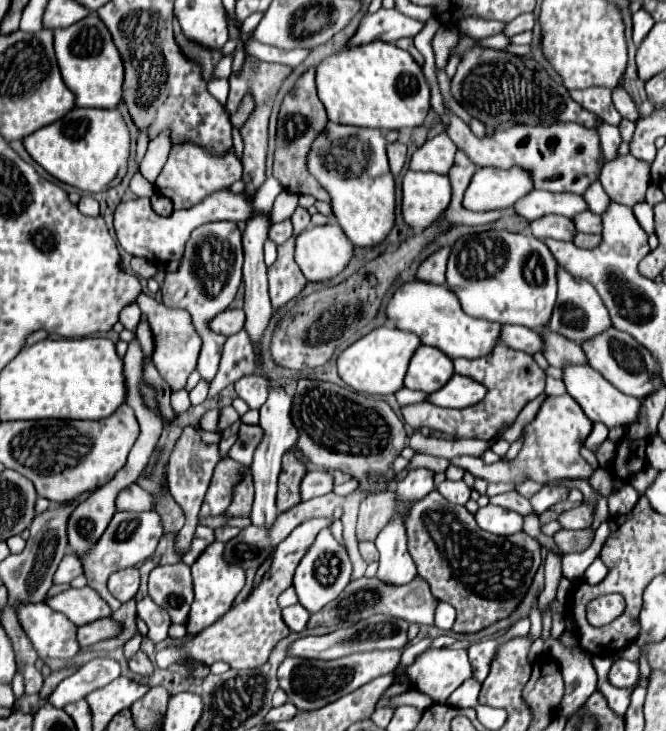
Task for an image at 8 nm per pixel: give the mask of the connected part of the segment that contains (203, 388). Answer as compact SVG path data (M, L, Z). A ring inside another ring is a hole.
M200 380L198 384L189 392L191 405L196 406L203 403L207 398L207 389L209 384L204 380Z

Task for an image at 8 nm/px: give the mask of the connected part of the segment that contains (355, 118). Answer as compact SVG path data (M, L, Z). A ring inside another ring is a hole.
M379 40L327 56L315 68L315 86L327 118L351 126L379 130L415 128L425 122L431 108L429 86L415 60L395 44Z

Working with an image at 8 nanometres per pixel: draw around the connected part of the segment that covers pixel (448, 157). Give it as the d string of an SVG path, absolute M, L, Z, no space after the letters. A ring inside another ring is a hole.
M441 132L413 152L409 168L421 170L421 172L447 174L449 168L453 166L455 152L457 150L455 150L455 144L451 142L451 138L445 132Z

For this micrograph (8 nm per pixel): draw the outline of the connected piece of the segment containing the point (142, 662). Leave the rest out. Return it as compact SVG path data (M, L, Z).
M139 650L131 660L129 660L129 668L141 676L151 676L153 674L153 664L147 658L147 654L143 650Z

